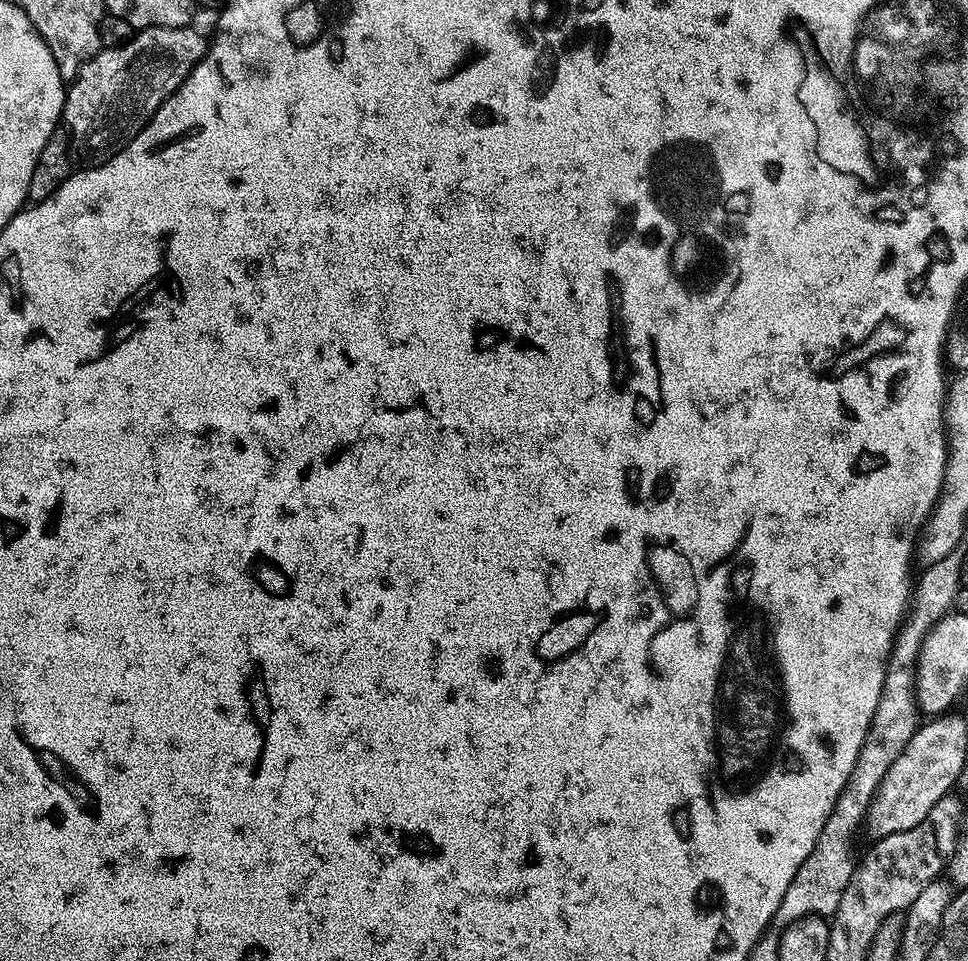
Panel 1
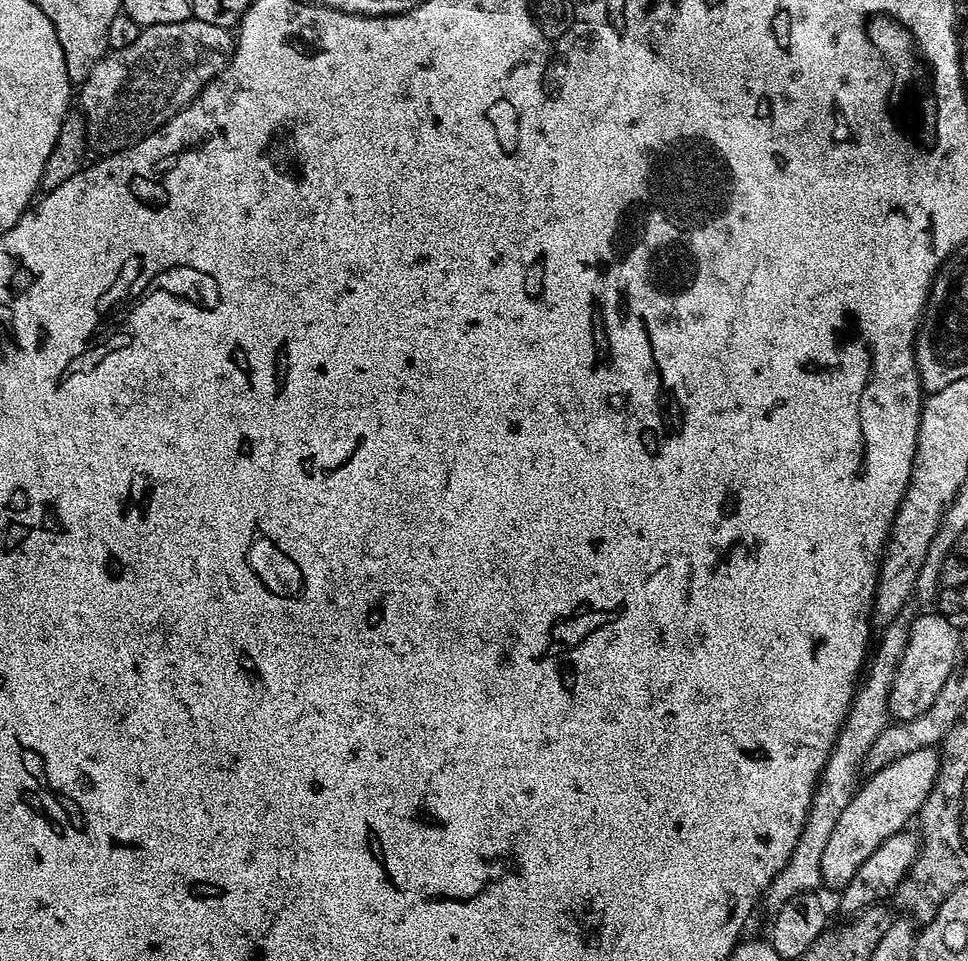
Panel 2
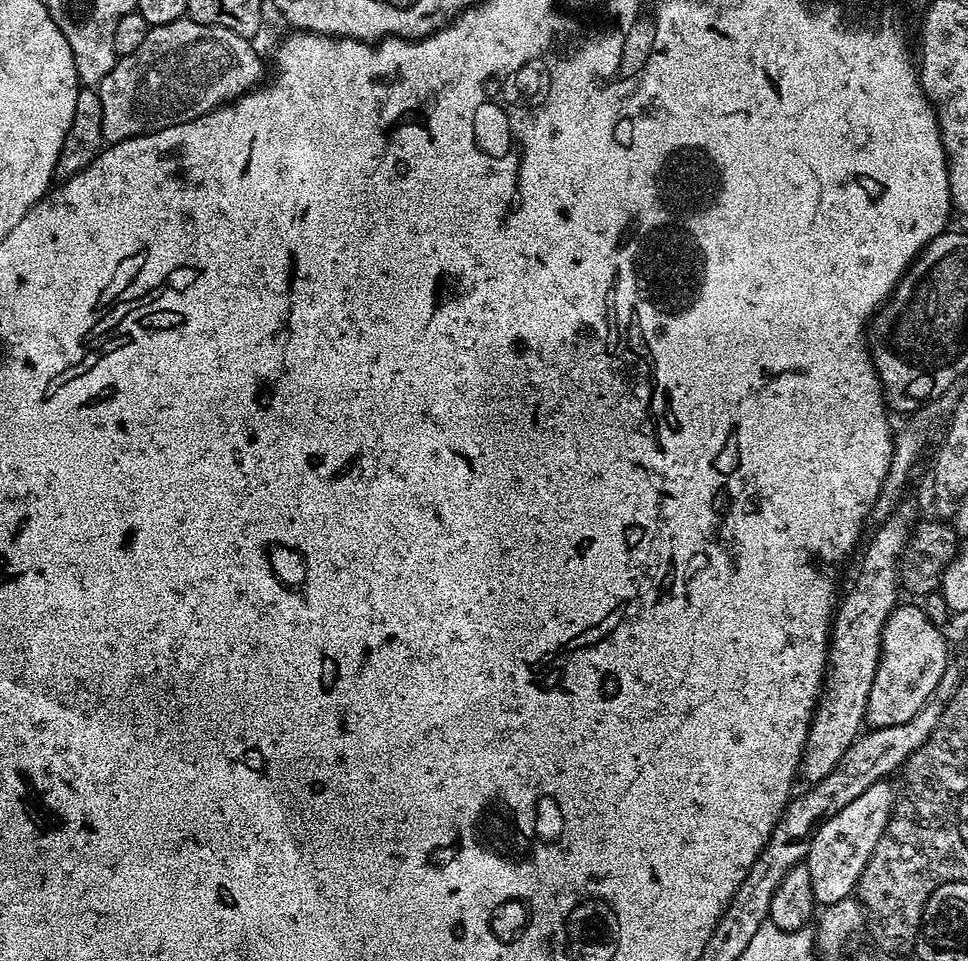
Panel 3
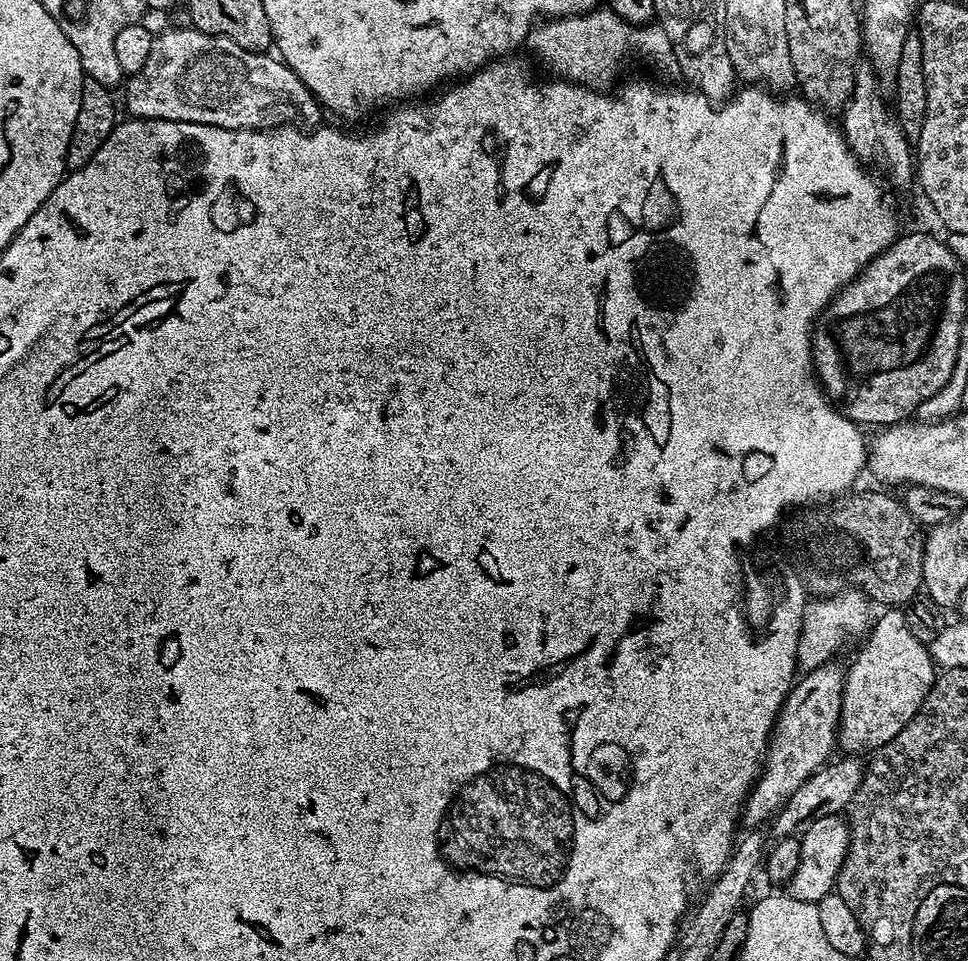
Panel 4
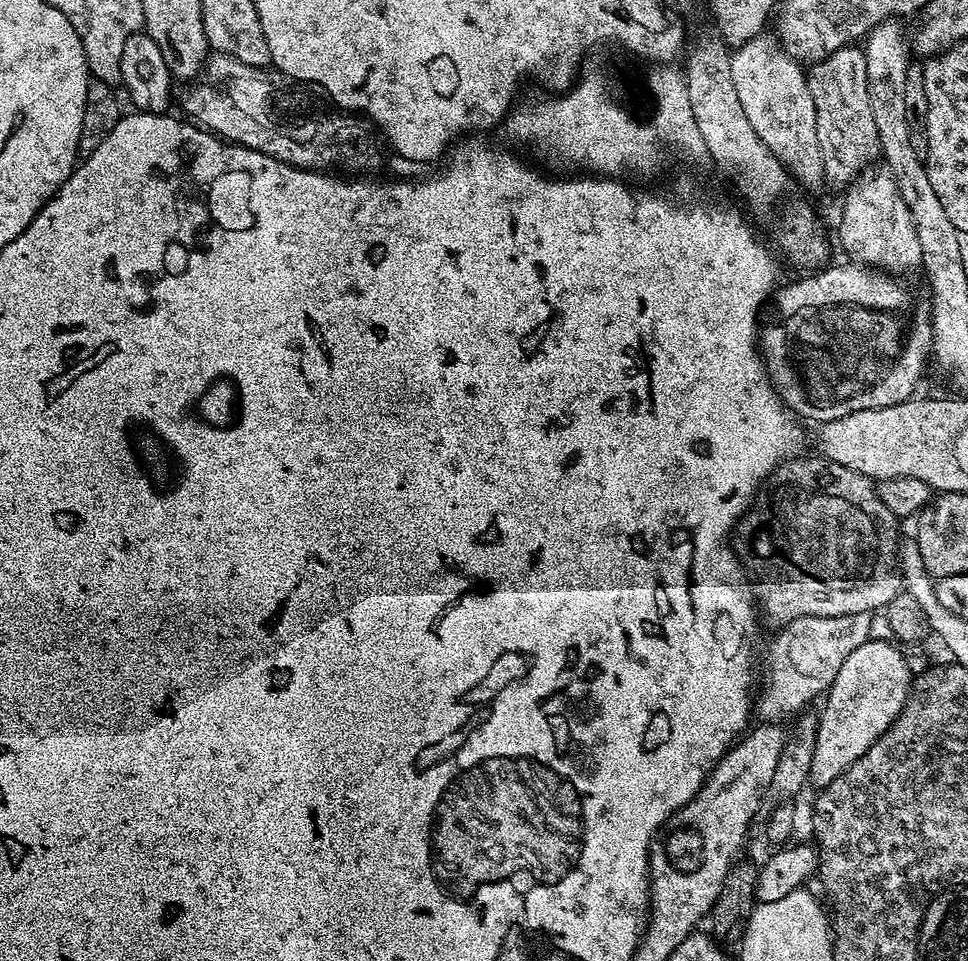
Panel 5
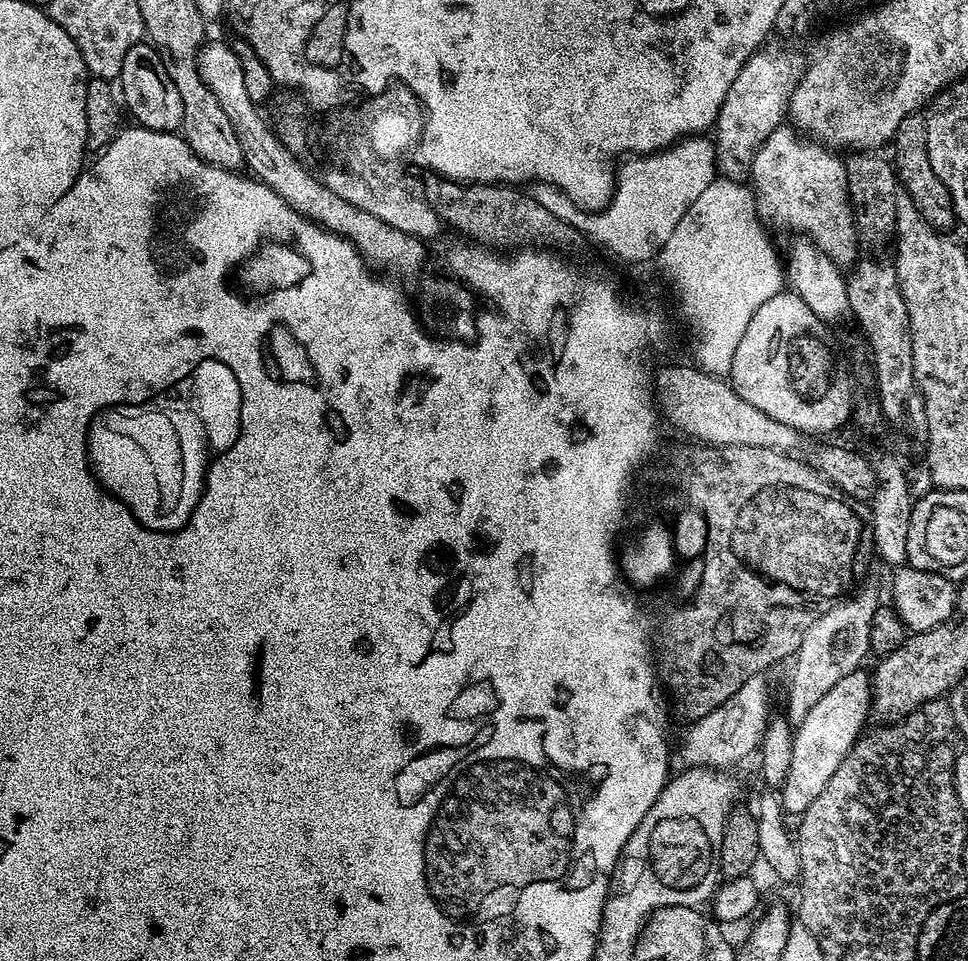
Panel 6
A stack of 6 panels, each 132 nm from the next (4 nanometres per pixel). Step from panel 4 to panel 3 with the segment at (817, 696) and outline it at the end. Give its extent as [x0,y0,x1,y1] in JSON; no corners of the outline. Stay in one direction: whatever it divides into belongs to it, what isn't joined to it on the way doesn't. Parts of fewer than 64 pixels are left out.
[800,502,913,782]

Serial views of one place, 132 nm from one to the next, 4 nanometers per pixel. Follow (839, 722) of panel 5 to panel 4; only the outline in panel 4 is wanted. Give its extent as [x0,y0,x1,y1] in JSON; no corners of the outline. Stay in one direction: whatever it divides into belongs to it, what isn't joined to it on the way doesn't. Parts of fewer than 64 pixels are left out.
[838,606,938,754]

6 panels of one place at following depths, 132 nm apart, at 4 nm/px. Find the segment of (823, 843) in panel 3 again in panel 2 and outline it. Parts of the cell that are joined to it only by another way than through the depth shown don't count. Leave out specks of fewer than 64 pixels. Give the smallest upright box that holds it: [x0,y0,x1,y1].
[822,748,940,890]

